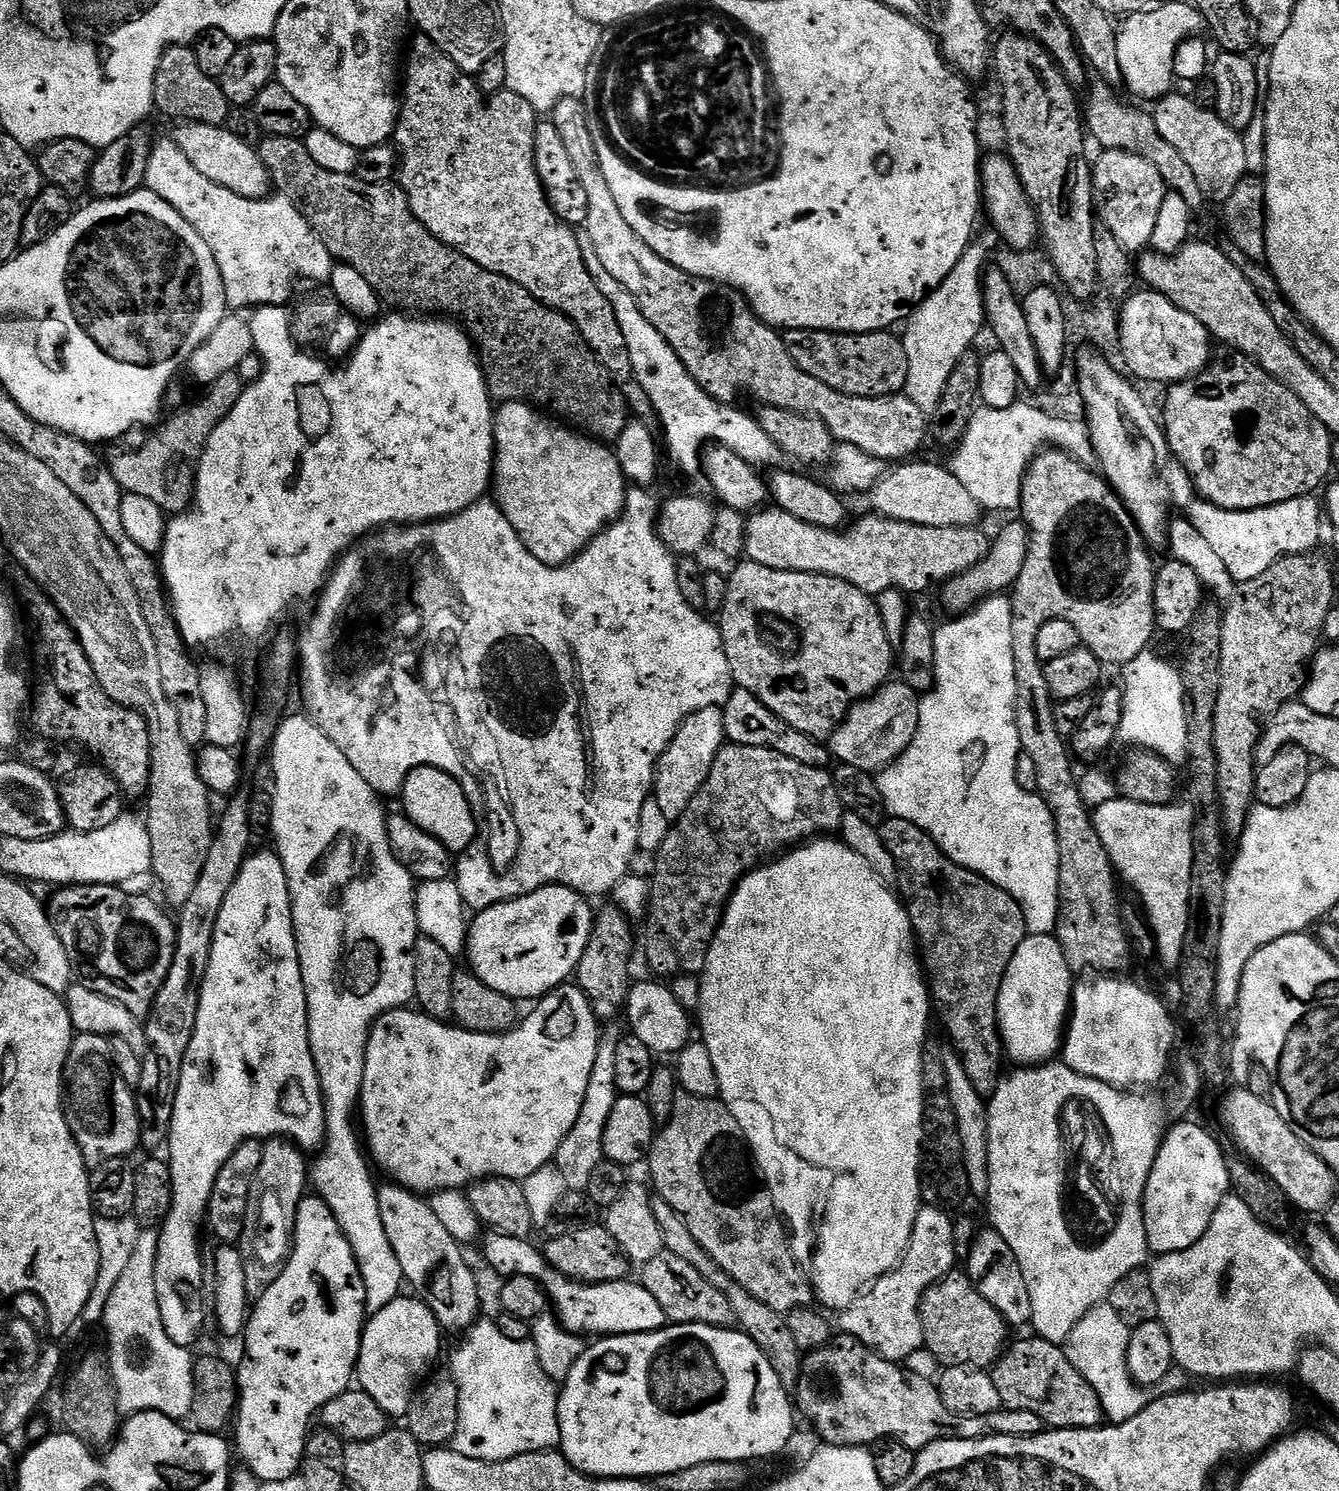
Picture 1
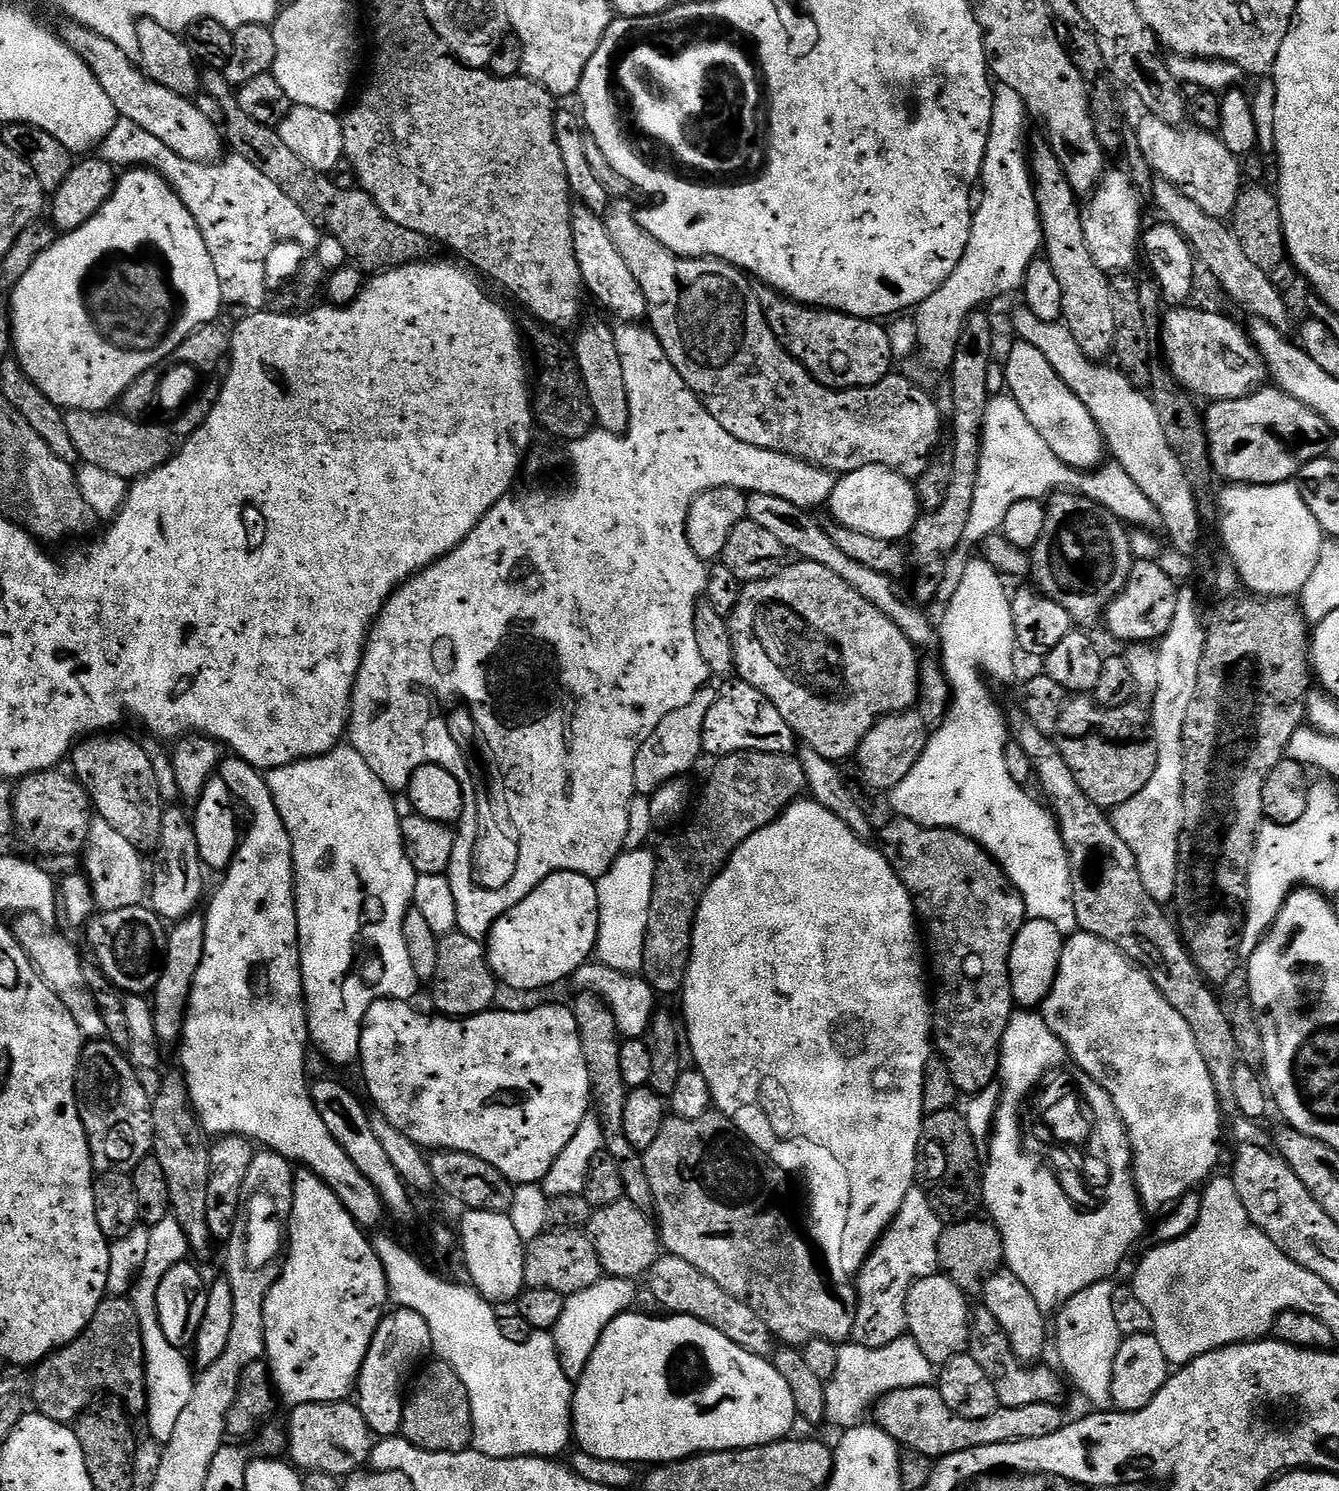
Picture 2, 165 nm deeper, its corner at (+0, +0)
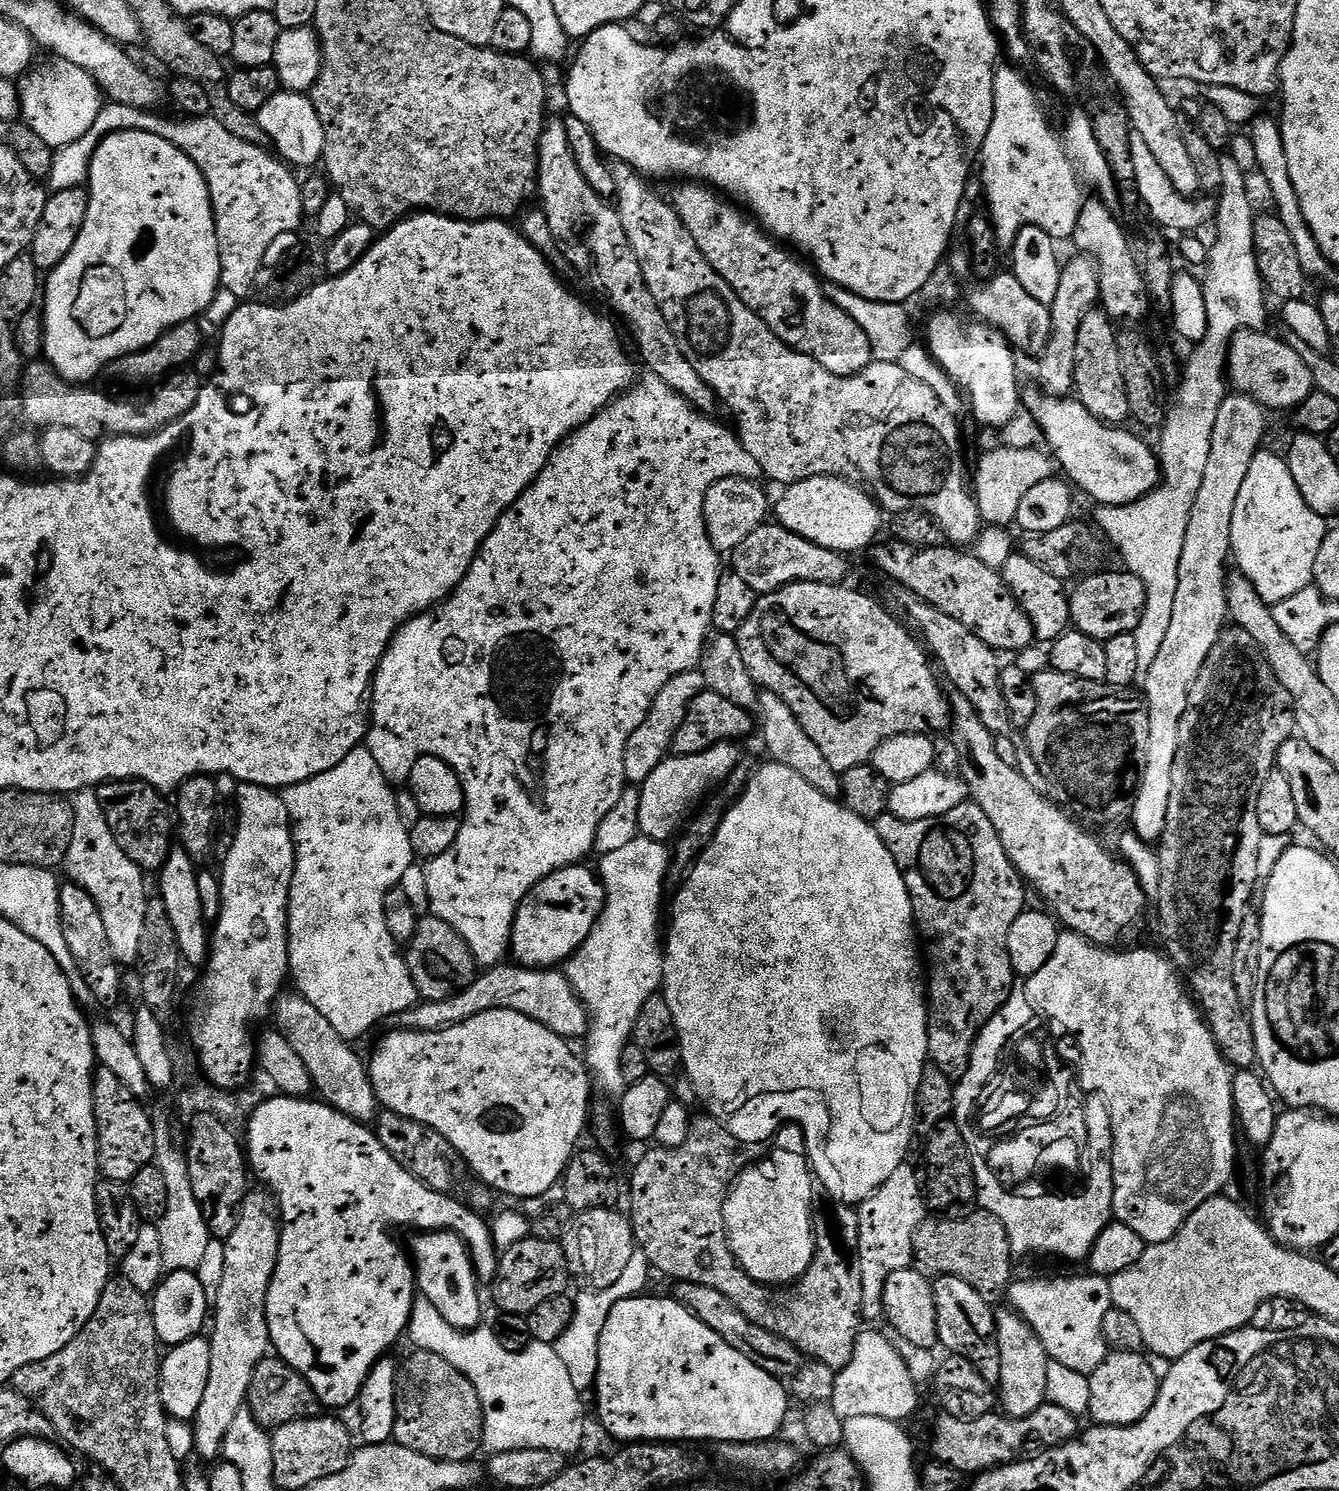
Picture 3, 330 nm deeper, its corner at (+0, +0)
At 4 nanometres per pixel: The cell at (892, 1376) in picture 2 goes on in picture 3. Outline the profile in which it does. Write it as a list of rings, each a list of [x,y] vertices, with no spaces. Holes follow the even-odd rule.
[[[863,1329],[856,1339],[854,1355],[846,1367],[836,1375],[834,1384],[834,1396],[829,1400],[832,1409],[846,1422],[852,1420],[871,1420],[872,1418],[886,1418],[888,1423],[904,1422],[918,1408],[920,1396],[918,1394],[919,1383],[910,1374],[905,1359],[900,1354],[899,1347],[889,1338],[876,1330]]]

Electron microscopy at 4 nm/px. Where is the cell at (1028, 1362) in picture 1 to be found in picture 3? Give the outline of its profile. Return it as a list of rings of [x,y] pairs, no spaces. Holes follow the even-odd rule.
[[[940,1276],[934,1280],[932,1289],[938,1310],[939,1347],[945,1348],[945,1353],[961,1356],[986,1378],[993,1386],[1000,1383],[1000,1355],[998,1342],[994,1335],[994,1308],[978,1294],[973,1286],[960,1278]]]

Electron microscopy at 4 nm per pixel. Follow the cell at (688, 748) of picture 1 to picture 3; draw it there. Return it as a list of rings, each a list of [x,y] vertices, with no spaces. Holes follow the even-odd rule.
[[[698,670],[678,674],[666,686],[662,686],[662,690],[658,694],[658,698],[654,698],[642,726],[638,726],[638,730],[634,730],[634,734],[630,734],[630,742],[626,742],[624,779],[629,785],[641,786],[644,784],[650,774],[657,770],[659,764],[670,756],[674,734],[678,734],[678,726],[682,726],[682,718],[686,718],[686,710],[690,706],[690,702],[694,702],[694,698],[698,698],[698,694],[702,694],[705,690],[704,679]]]

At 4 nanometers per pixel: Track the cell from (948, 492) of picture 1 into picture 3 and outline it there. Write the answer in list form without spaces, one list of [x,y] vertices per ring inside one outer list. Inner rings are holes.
[[[819,476],[787,485],[781,492],[784,493],[780,501],[774,504],[775,523],[818,546],[853,554],[864,547],[867,549],[877,539],[875,536],[880,532],[882,509],[859,484],[839,480],[837,476]]]

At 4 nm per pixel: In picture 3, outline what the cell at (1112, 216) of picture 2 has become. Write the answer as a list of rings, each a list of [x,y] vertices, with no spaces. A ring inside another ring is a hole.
[[[1083,254],[1075,257],[1060,269],[1060,285],[1058,298],[1051,304],[1052,310],[1052,341],[1038,357],[1040,364],[1039,387],[1047,395],[1067,397],[1073,391],[1076,379],[1076,351],[1078,350],[1078,326],[1082,326],[1082,318],[1097,307],[1100,298],[1100,269],[1095,260]]]

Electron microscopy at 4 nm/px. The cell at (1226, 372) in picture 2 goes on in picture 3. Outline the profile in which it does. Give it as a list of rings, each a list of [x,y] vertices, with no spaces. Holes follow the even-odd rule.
[[[1243,331],[1237,333],[1228,348],[1227,379],[1237,392],[1253,396],[1265,409],[1300,407],[1314,390],[1312,371],[1302,358],[1292,349],[1291,343],[1279,340],[1276,336],[1267,336],[1267,331]]]

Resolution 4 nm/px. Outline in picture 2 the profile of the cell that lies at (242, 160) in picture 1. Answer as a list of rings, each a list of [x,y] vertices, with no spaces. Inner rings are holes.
[[[75,22],[65,25],[64,29],[59,29],[60,39],[90,66],[98,86],[102,86],[102,90],[106,90],[106,98],[114,102],[117,117],[142,126],[142,130],[154,134],[154,138],[170,146],[174,154],[190,162],[210,164],[225,155],[226,141],[221,129],[210,122],[210,118],[206,118],[206,114],[202,114],[202,110],[198,110],[189,97],[174,94],[174,90],[166,90],[166,86],[158,86],[158,82],[144,75],[144,69],[133,63],[125,52],[118,50],[110,38],[102,38],[102,34],[94,29],[84,28]]]

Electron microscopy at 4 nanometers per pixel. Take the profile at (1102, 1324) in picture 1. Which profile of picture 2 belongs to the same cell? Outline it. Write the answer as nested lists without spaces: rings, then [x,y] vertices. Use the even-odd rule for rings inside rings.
[[[1103,1280],[1094,1286],[1086,1286],[1074,1298],[1070,1298],[1055,1313],[1056,1356],[1064,1367],[1063,1375],[1089,1400],[1096,1410],[1104,1410],[1112,1404],[1110,1382],[1114,1370],[1114,1358],[1118,1358],[1121,1342],[1118,1322],[1114,1322],[1114,1294],[1117,1285]]]

